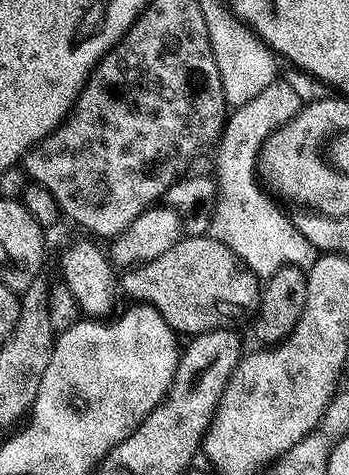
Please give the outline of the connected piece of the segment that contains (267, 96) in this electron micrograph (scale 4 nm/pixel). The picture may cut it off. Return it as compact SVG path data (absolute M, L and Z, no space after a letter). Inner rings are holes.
M275 79L263 87L254 99L227 114L224 130L218 138L220 154L216 161L220 166L214 172L216 206L207 236L218 239L218 243L226 243L226 247L230 247L230 251L234 251L241 261L256 261L254 272L261 279L267 279L286 265L296 265L307 271L318 256L318 250L312 246L310 239L298 231L291 216L287 217L275 205L277 202L265 192L258 180L260 148L279 125L298 115L300 108L302 102L297 92L283 79Z

